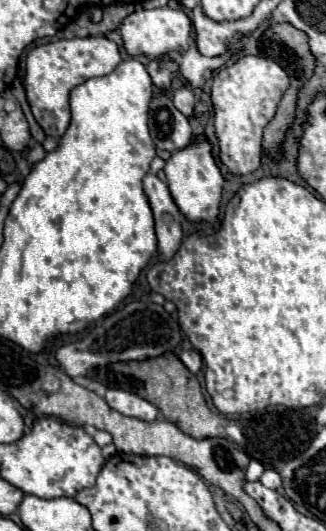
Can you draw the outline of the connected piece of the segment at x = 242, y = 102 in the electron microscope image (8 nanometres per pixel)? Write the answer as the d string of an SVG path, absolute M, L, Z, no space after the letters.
M244 55L236 63L220 69L212 83L214 133L218 139L218 157L230 173L246 175L260 165L260 143L264 127L274 119L276 105L290 87L288 73L276 61Z

